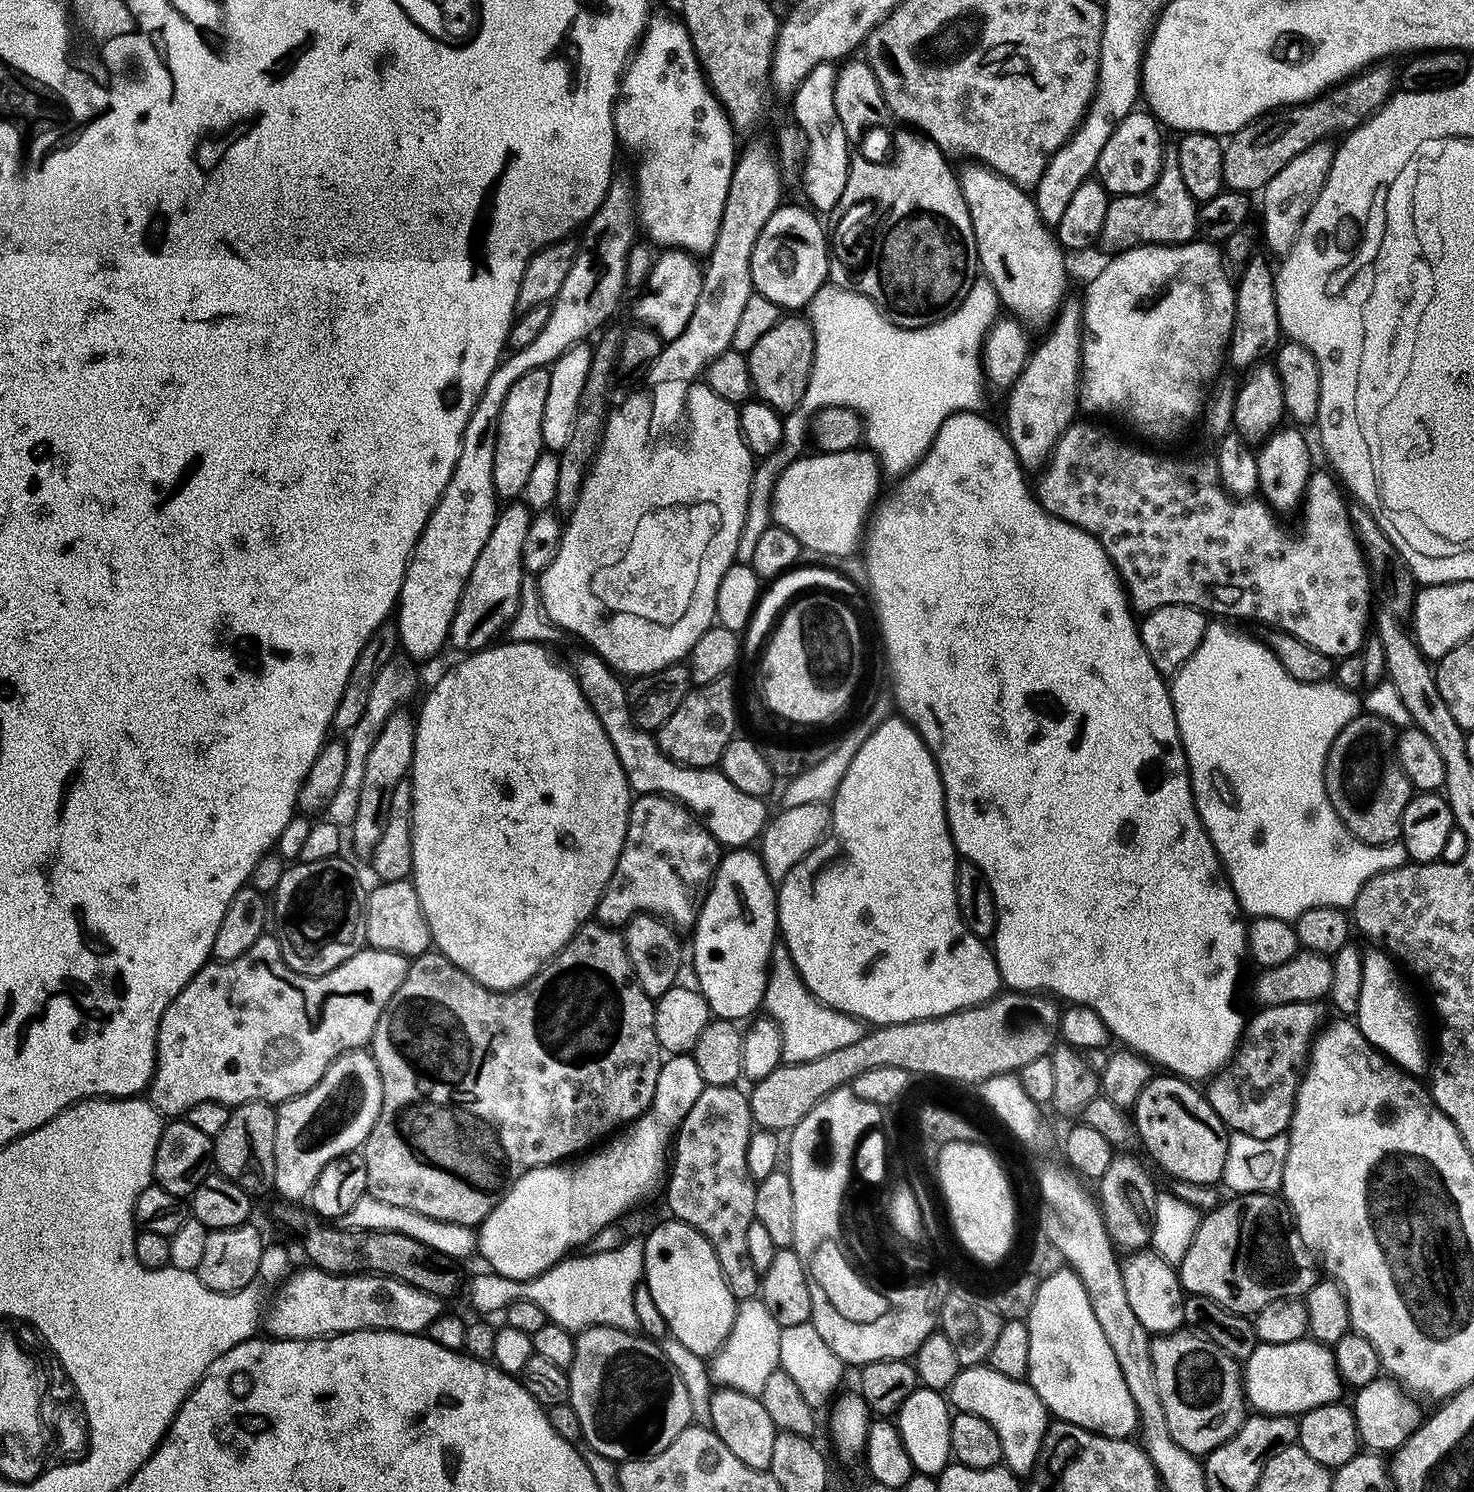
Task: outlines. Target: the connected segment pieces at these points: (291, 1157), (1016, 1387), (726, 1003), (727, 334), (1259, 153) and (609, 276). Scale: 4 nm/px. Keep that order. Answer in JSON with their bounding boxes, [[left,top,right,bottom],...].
[[275,1050,382,1202],[946,1363,1050,1474],[691,847,778,1021],[646,140,782,382],[1222,62,1398,194],[394,178,638,661]]

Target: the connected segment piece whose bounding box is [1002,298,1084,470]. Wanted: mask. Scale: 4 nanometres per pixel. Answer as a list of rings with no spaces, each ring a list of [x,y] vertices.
[[[1065,299],[1048,334],[1042,344],[1031,349],[1023,370],[1006,392],[1008,405],[1004,408],[1002,428],[1025,470],[1043,469],[1062,434],[1077,419],[1082,371],[1080,349],[1084,346],[1084,310],[1079,299]]]

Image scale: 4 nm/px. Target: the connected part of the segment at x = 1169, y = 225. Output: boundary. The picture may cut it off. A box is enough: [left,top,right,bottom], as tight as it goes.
[1098,146,1198,254]

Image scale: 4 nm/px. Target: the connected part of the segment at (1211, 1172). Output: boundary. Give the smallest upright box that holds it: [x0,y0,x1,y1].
[1135,1074,1229,1185]

